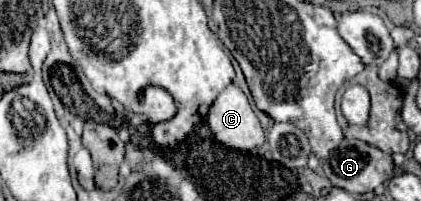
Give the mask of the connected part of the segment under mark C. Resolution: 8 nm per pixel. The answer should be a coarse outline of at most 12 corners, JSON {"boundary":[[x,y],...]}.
{"boundary":[[236,84],[210,106],[218,142],[252,152],[266,140]]}

